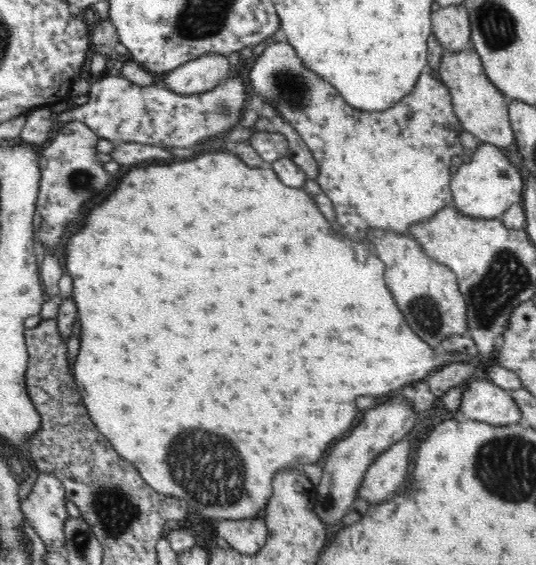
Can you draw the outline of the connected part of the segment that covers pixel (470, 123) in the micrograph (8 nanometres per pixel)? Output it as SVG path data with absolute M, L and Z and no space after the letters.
M473 48L459 52L444 50L437 75L449 89L454 113L465 131L471 132L482 142L490 142L500 150L507 148L516 151L514 132L508 115L508 99L489 80L481 63L481 57Z

